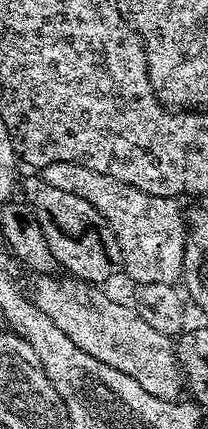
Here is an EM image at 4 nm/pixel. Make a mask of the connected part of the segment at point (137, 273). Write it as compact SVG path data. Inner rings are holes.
M59 162L43 167L42 177L46 184L54 184L54 188L62 188L62 192L74 192L82 196L82 200L90 200L98 212L110 224L110 228L118 236L124 261L123 273L129 274L136 284L170 284L176 286L184 273L184 244L186 241L186 218L180 211L180 202L174 198L150 196L130 184L122 184L122 180L114 180L114 176L106 176L102 172L94 172L90 168L82 168L82 164Z

